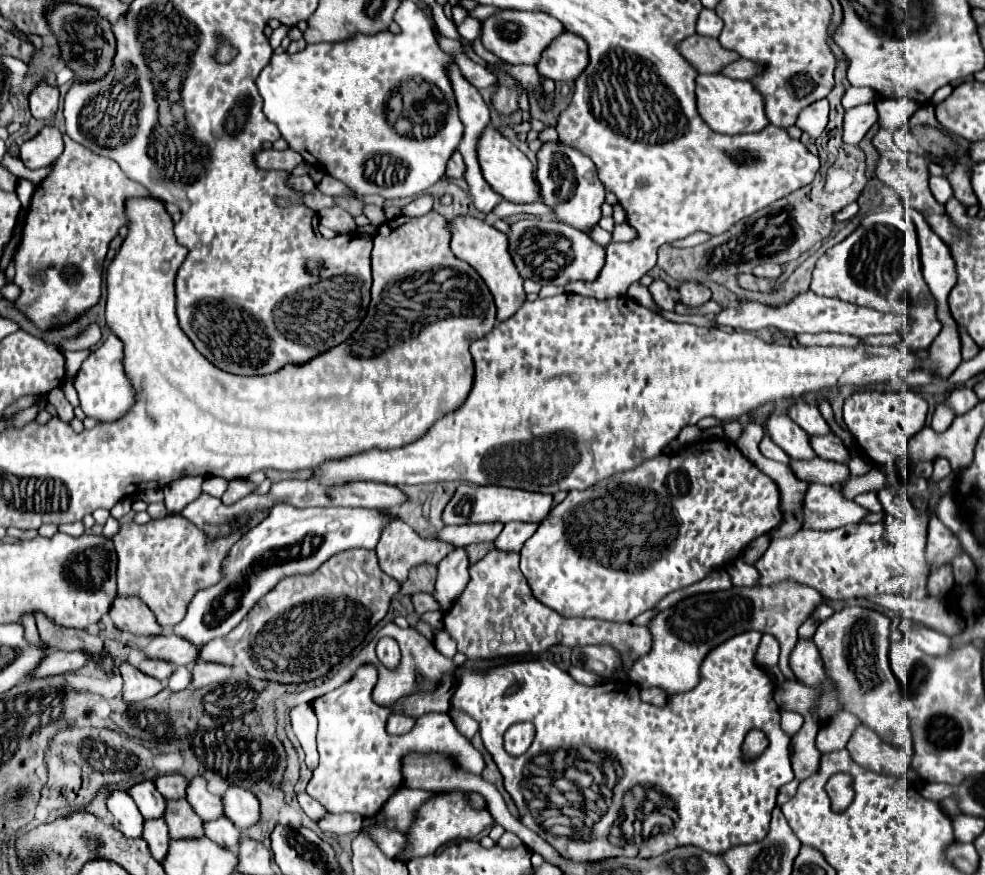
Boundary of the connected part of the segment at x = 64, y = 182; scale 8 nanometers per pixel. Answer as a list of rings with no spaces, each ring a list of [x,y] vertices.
[[[67,134],[63,136],[65,150],[53,162],[53,172],[35,188],[29,212],[25,216],[25,226],[21,242],[15,252],[15,284],[21,294],[13,306],[27,316],[41,332],[59,330],[75,322],[81,314],[93,308],[101,298],[101,274],[103,260],[109,250],[109,242],[117,236],[119,228],[127,226],[125,204],[129,198],[149,198],[149,190],[133,180],[129,180],[111,158],[93,154],[85,146],[73,142]]]

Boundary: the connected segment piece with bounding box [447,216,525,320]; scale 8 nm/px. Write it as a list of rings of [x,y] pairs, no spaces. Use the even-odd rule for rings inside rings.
[[[455,216],[453,220],[449,220],[449,228],[451,232],[451,252],[465,260],[469,266],[473,266],[477,270],[477,274],[485,280],[485,284],[489,286],[493,298],[495,298],[495,306],[497,306],[497,320],[505,320],[511,318],[517,308],[521,306],[521,302],[525,302],[525,290],[523,290],[523,278],[519,276],[511,254],[509,254],[509,240],[503,232],[499,232],[497,228],[493,228],[491,224],[487,224],[485,220],[473,218],[473,216]]]

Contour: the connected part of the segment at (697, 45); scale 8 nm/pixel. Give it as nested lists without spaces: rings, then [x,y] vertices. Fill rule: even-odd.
[[[699,34],[679,42],[677,50],[695,70],[699,70],[699,74],[717,74],[723,66],[739,58],[731,50],[723,50],[717,38],[705,38]]]

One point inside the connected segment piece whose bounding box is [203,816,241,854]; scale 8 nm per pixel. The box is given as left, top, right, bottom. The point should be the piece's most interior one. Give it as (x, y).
(222, 831)

